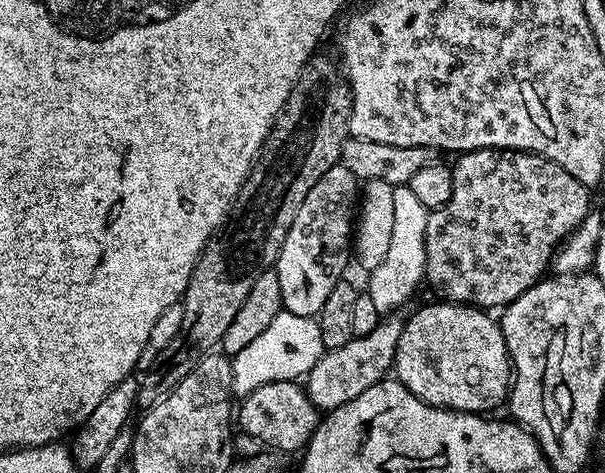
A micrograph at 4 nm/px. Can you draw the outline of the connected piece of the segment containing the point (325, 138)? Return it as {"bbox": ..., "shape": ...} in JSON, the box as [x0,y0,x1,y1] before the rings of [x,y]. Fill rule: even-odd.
{"bbox":[138,55,352,410],"shape":[[[313,55],[304,65],[304,70],[286,99],[283,111],[276,117],[272,129],[268,132],[268,138],[264,140],[264,146],[252,163],[252,172],[248,174],[240,194],[236,196],[231,216],[206,243],[182,298],[184,331],[159,354],[161,363],[168,365],[168,369],[141,384],[138,398],[141,410],[151,409],[170,391],[174,391],[174,387],[178,387],[178,383],[182,383],[182,379],[190,375],[194,366],[223,342],[226,327],[234,323],[234,315],[238,315],[242,303],[246,303],[246,295],[250,295],[250,287],[254,287],[258,275],[275,266],[282,243],[286,239],[286,231],[290,231],[290,223],[294,223],[294,215],[298,215],[298,207],[302,207],[302,199],[306,199],[310,187],[314,187],[314,183],[318,183],[318,179],[322,179],[322,175],[326,175],[330,167],[341,164],[344,142],[350,136],[348,120],[352,114],[352,91],[348,87],[341,66],[333,58],[332,62],[330,58],[320,56]]]}

